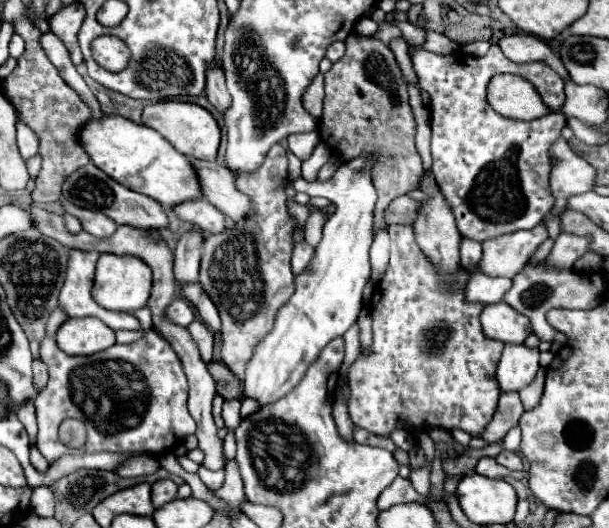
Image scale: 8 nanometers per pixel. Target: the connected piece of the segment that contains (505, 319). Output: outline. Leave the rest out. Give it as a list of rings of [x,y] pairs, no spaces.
[[[488,304],[480,316],[482,330],[488,338],[500,340],[504,344],[524,344],[530,334],[530,320],[514,312],[508,304]]]

